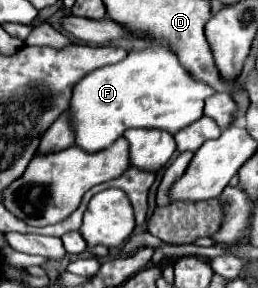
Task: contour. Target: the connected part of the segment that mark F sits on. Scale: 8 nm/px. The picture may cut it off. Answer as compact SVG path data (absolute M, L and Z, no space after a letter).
M151 44L133 48L123 62L87 74L73 88L69 110L75 124L75 146L87 152L99 152L129 128L163 128L175 134L201 118L203 104L211 94L217 92L209 84L193 78L169 46Z

